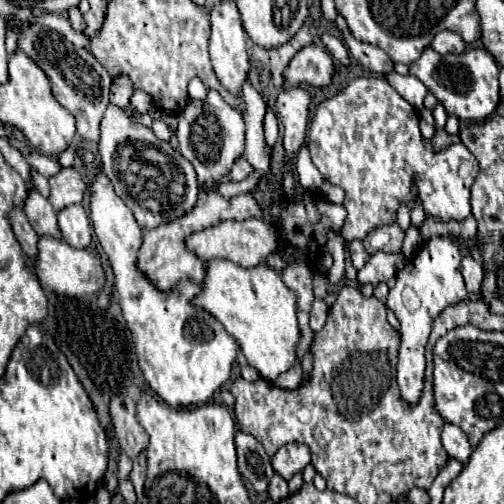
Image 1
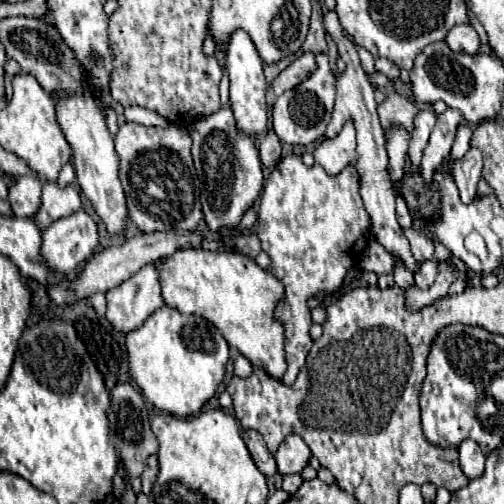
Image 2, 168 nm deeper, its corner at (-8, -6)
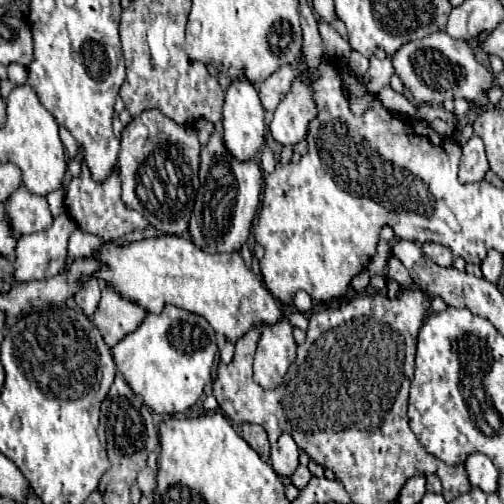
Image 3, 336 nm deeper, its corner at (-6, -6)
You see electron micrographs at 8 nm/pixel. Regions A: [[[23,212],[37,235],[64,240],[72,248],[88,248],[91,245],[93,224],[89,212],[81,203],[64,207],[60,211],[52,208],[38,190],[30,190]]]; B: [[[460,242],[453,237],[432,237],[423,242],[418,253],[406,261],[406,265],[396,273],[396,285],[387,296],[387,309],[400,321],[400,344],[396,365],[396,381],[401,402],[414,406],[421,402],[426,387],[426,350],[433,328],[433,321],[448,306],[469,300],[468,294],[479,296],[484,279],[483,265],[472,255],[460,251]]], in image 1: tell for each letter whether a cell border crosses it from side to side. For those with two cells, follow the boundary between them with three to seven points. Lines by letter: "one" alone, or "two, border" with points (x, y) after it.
A: two, border (59, 211), (57, 213), (57, 225), (60, 236), (63, 239)
B: two, border (464, 252), (460, 259), (460, 271), (464, 287), (469, 293)

